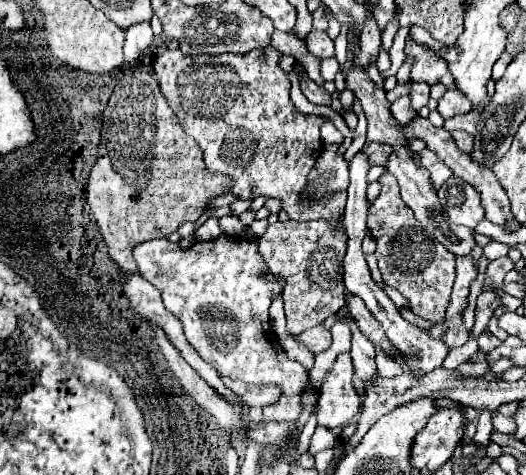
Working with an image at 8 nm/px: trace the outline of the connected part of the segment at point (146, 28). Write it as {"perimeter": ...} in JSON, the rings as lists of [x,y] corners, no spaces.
{"perimeter":[[[149,22],[135,24],[125,32],[125,62],[133,62],[151,44],[153,32]]]}

